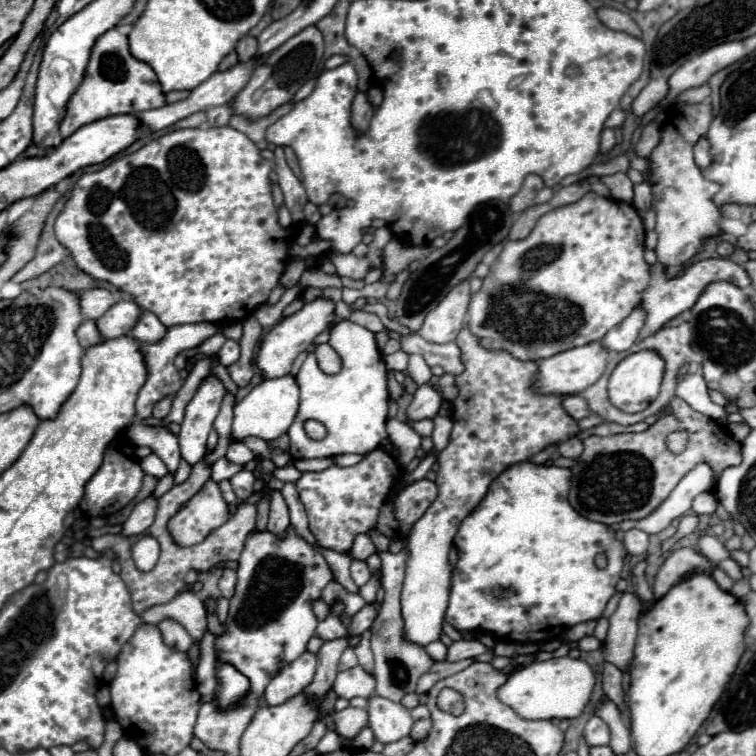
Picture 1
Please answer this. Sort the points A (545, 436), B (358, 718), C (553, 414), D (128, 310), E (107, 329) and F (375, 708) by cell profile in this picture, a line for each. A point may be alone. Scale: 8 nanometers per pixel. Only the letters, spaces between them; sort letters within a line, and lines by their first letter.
A C
B
D E
F

